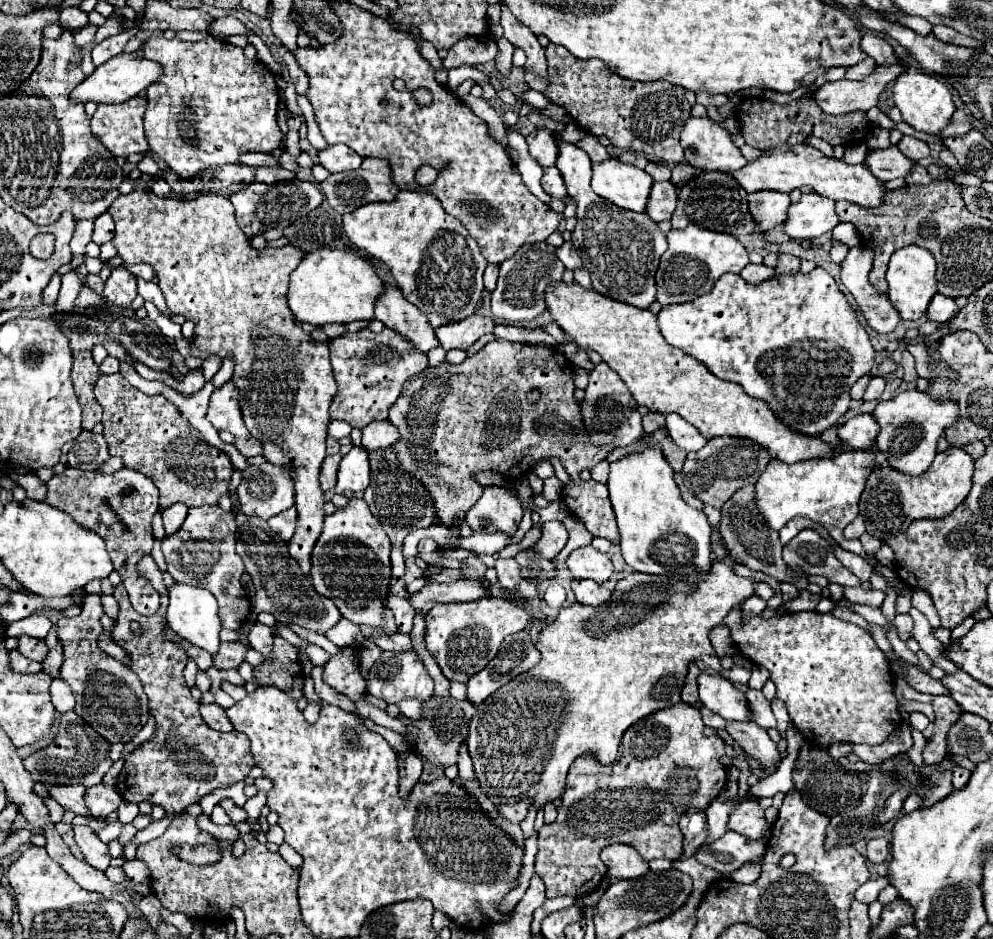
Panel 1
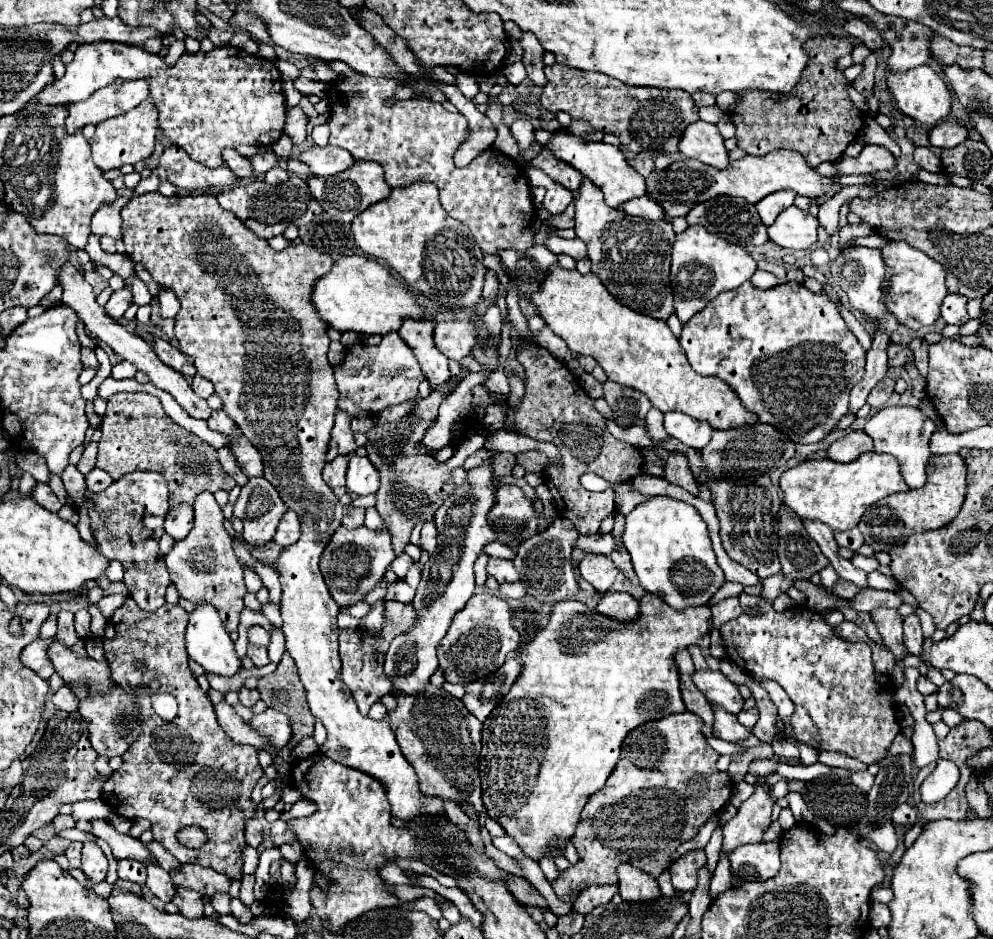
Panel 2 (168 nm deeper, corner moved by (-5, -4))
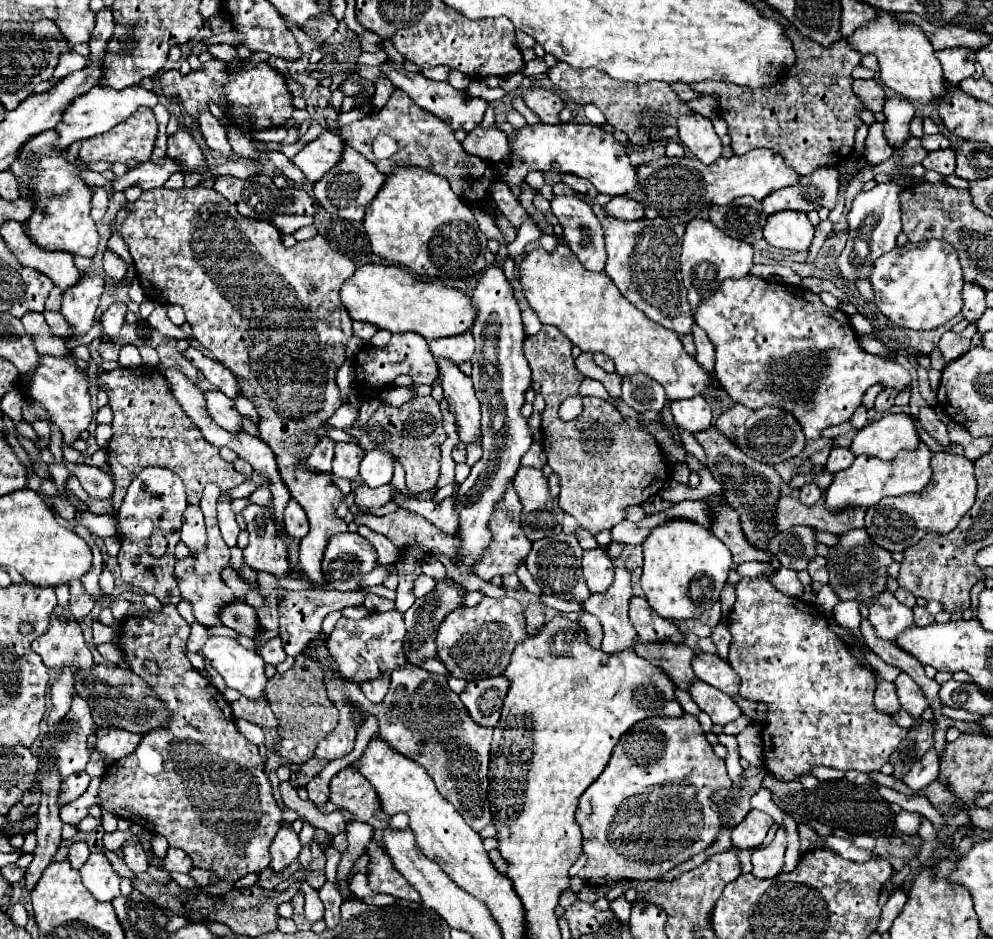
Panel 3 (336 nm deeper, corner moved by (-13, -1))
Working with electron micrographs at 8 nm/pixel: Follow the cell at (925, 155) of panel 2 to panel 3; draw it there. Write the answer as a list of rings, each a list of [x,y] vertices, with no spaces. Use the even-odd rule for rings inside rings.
[[[944,149],[944,151],[932,151],[924,157],[922,161],[924,169],[934,169],[940,175],[950,175],[956,169],[956,155],[952,149]]]

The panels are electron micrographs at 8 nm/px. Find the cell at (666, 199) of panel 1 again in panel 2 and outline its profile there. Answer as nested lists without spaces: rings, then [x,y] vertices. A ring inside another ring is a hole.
[[[648,196],[626,202],[622,206],[622,210],[630,216],[638,216],[638,218],[646,218],[646,220],[664,220],[664,210],[660,210],[660,206],[656,206],[656,202],[652,202],[652,198],[648,198]]]

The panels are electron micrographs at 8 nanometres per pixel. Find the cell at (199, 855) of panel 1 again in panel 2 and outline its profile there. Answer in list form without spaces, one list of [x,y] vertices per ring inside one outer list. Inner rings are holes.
[[[126,596],[124,604],[114,612],[108,620],[104,634],[104,654],[112,670],[112,680],[124,686],[126,690],[146,684],[152,692],[168,692],[178,700],[178,714],[174,720],[162,720],[154,710],[148,694],[142,694],[140,714],[144,718],[142,734],[124,754],[124,766],[116,770],[102,788],[104,802],[122,818],[148,818],[152,822],[152,832],[158,842],[180,862],[180,864],[200,864],[212,868],[220,874],[228,874],[228,878],[242,878],[242,860],[240,848],[246,844],[244,840],[244,820],[254,816],[256,806],[250,800],[252,788],[262,778],[264,770],[258,762],[258,750],[254,746],[244,746],[232,742],[220,726],[216,724],[214,706],[208,696],[198,686],[192,670],[188,666],[188,654],[184,644],[184,628],[188,624],[188,612],[180,604],[164,604],[154,614],[142,612],[132,596]],[[184,826],[200,826],[208,834],[208,842],[200,850],[192,850],[182,846],[176,840],[176,832]]]

